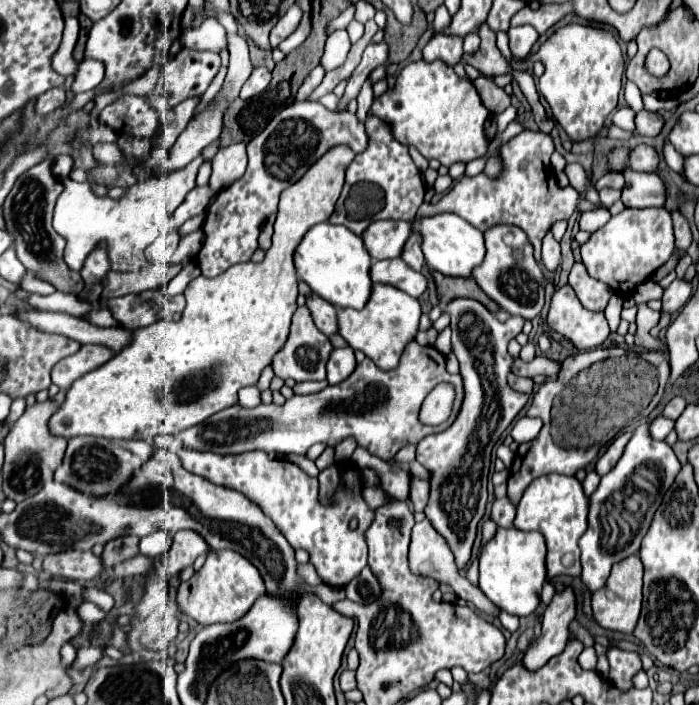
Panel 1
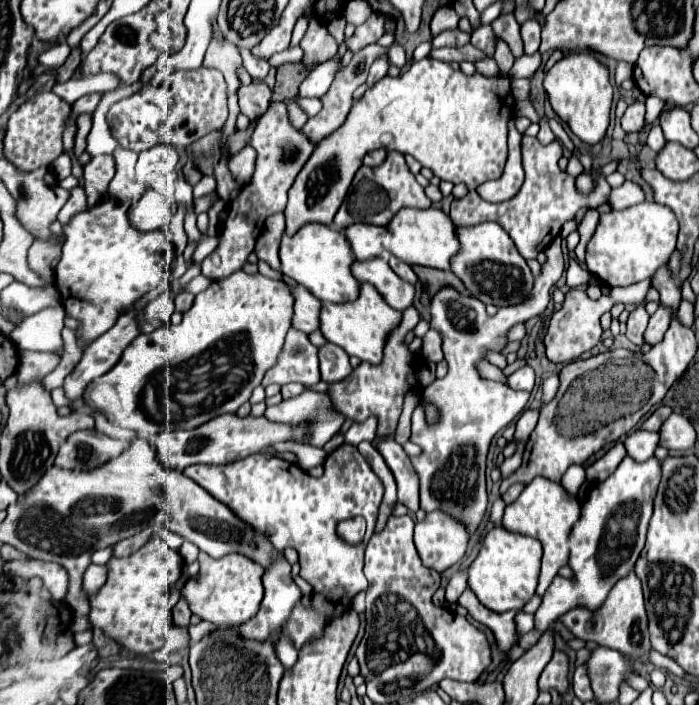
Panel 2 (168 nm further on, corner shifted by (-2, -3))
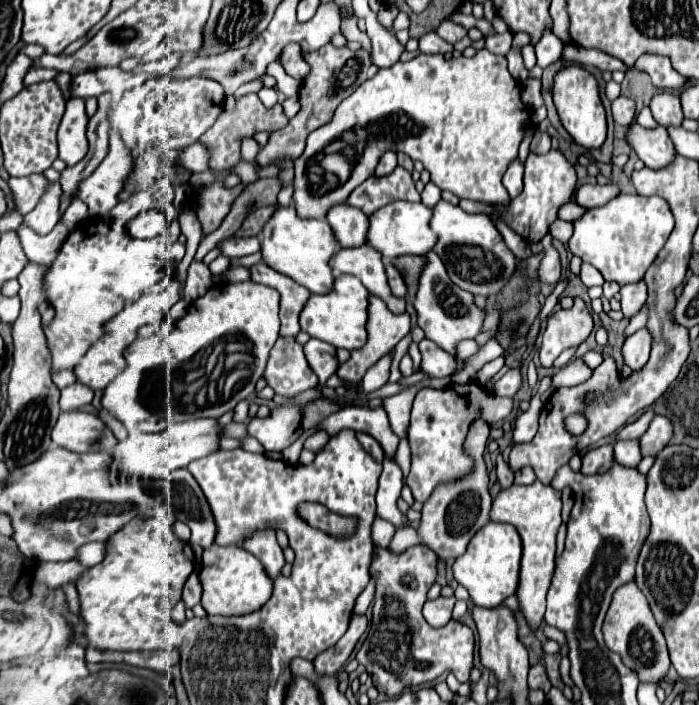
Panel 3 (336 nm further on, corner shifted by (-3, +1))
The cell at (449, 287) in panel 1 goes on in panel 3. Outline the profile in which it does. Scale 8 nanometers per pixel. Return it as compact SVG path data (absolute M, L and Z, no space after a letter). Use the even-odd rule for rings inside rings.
M400 256L400 258L392 260L392 264L396 268L400 268L400 274L402 274L404 282L406 282L408 294L414 294L416 288L418 288L418 276L422 272L424 258L422 256Z

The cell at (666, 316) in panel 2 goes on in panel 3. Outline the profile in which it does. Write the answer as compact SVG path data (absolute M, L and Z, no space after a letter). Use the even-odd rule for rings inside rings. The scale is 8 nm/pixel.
M646 328L638 330L636 334L628 336L622 344L622 358L624 358L624 364L630 368L630 370L642 370L644 364L648 362L648 354L650 354L650 334Z

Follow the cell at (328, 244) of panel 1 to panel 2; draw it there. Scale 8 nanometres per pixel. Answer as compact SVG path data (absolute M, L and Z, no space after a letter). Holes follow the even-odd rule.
M305 224L295 236L283 236L281 242L281 270L285 276L297 280L305 286L315 298L321 302L355 302L359 298L359 280L351 274L351 266L355 262L351 244L347 244L347 236L331 230L325 224Z

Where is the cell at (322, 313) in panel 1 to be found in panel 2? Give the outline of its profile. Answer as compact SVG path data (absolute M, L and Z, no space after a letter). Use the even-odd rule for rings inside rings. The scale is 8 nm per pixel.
M303 286L291 288L295 298L295 314L293 314L293 326L305 334L311 334L319 330L319 308L321 302Z

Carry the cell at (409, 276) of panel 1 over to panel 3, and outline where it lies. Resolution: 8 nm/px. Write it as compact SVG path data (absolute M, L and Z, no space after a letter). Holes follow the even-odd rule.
M364 244L358 248L340 248L336 252L336 258L332 258L332 268L338 272L352 274L364 282L370 294L382 298L392 314L402 314L406 308L404 298L396 298L390 292L390 286L386 282L384 264L380 260L380 254L372 250L372 246Z

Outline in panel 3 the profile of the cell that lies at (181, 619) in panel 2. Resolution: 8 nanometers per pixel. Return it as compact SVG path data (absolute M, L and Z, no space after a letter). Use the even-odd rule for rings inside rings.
M194 572L186 580L184 592L182 592L182 600L186 602L186 608L196 606L200 602L200 596L202 596L202 586L200 586L200 580L198 580L198 572Z

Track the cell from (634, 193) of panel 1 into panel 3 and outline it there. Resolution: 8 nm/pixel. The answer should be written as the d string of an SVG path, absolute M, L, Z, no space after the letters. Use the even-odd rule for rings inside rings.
M582 184L574 190L574 202L582 208L594 208L602 206L610 198L618 196L618 186L600 186L600 184Z

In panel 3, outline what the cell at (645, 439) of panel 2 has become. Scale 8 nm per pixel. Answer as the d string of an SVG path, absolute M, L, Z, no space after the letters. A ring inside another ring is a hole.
M636 440L616 442L616 444L614 444L614 462L616 462L616 464L634 468L640 460L642 460L642 456L640 456L640 446L638 446Z

